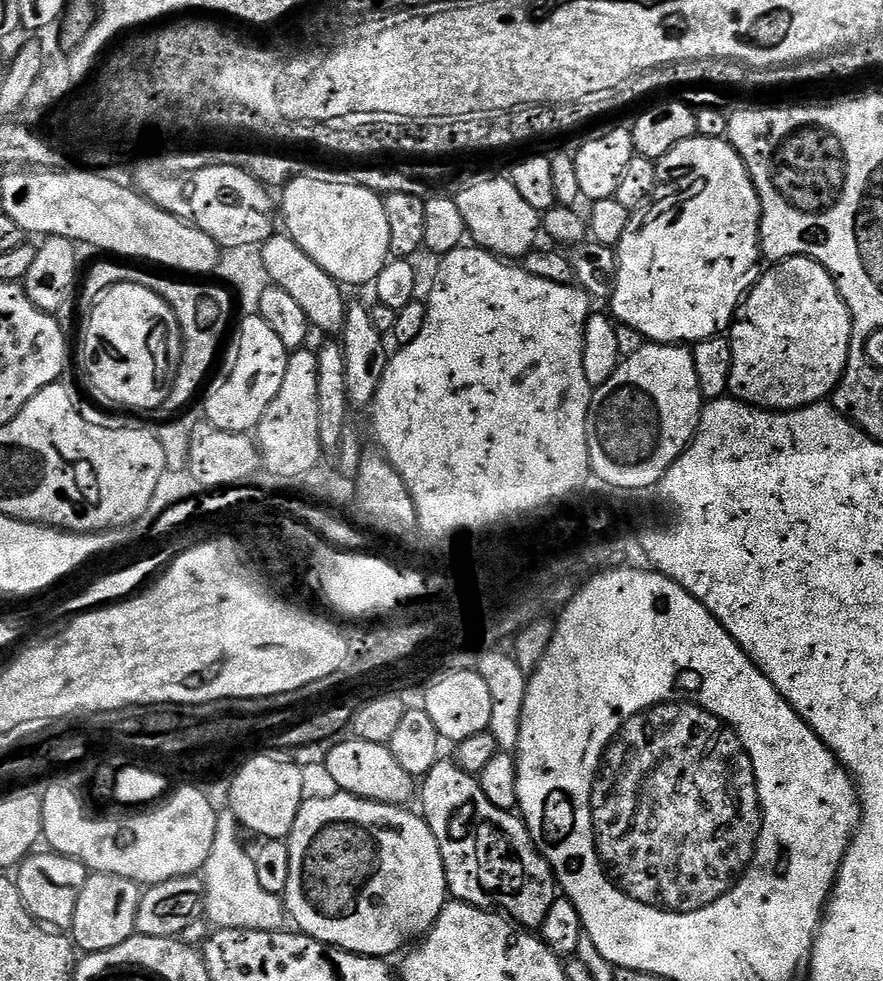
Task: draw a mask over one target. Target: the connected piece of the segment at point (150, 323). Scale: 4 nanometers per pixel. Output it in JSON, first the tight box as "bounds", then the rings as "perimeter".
{"bounds":[74,284,182,408],"perimeter":[[[116,284],[108,289],[93,303],[87,313],[88,321],[84,324],[84,329],[80,332],[80,341],[74,344],[74,368],[80,371],[80,376],[84,379],[84,384],[100,400],[105,400],[108,404],[117,404],[120,408],[164,408],[164,399],[172,389],[172,383],[176,378],[176,367],[180,364],[180,350],[182,347],[182,337],[180,335],[180,323],[174,314],[174,310],[154,290],[146,290],[146,286],[134,286],[133,284]]]}

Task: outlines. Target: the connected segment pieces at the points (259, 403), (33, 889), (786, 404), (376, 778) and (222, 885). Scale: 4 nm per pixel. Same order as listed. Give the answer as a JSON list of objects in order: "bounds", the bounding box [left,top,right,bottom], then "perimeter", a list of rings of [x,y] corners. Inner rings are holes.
[{"bounds":[203,314,290,433],"perimeter":[[[259,314],[251,315],[241,322],[240,329],[236,332],[228,369],[220,373],[217,371],[203,393],[203,419],[217,432],[255,433],[258,422],[262,422],[262,414],[266,414],[270,402],[274,402],[278,395],[282,377],[286,374],[290,349],[282,346],[278,334],[270,330],[270,325]]]},{"bounds":[14,851,90,930],"perimeter":[[[33,851],[20,861],[14,872],[16,889],[26,910],[41,925],[52,930],[71,929],[74,922],[74,906],[78,906],[78,894],[82,894],[82,886],[86,886],[90,869],[81,860],[64,856],[60,852],[40,851]]]},{"bounds":[727,256,852,412],"perimeter":[[[791,256],[771,265],[740,304],[732,321],[732,365],[727,395],[753,408],[791,412],[808,404],[827,401],[840,385],[852,341],[852,315],[836,280],[817,260]]]},{"bounds":[324,738,414,805],"perimeter":[[[347,738],[336,742],[330,750],[324,765],[330,772],[332,784],[339,791],[348,792],[352,796],[360,796],[363,800],[377,800],[383,804],[407,805],[408,799],[413,799],[414,777],[406,774],[402,766],[398,766],[394,754],[390,754],[387,744],[378,742],[362,742],[355,738]]]},{"bounds":[202,807,286,931],"perimeter":[[[221,807],[216,813],[214,846],[202,869],[203,915],[213,929],[281,931],[286,924],[286,909],[281,897],[258,886],[254,862],[251,855],[247,851],[244,853],[244,848],[240,845],[239,831],[241,832],[241,829],[231,808]]]}]

